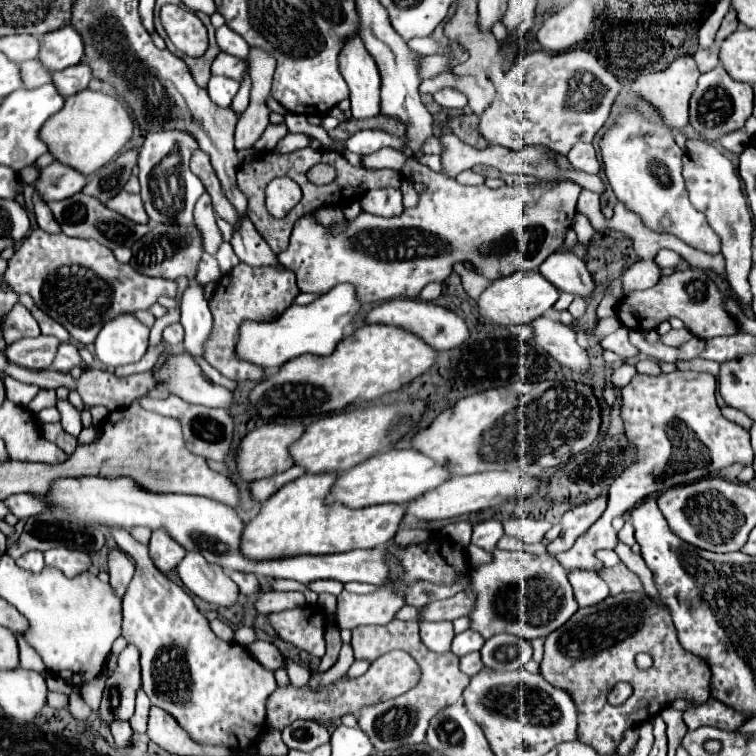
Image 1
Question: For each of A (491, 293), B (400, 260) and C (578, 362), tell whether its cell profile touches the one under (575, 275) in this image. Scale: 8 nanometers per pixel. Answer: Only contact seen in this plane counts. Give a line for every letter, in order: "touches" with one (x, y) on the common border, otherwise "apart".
A: touches (548, 280)
B: touches (547, 257)
C: apart

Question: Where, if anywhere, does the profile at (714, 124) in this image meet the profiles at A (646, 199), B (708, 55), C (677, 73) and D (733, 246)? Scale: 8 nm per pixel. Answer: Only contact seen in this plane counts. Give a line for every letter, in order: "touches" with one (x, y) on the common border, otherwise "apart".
A: apart
B: touches (711, 69)
C: touches (691, 96)
D: touches (707, 140)

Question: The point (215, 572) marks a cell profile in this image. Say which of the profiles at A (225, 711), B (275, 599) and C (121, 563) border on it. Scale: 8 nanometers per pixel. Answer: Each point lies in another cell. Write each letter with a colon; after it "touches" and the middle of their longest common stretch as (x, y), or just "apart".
A: touches (187, 591)
B: apart
C: apart

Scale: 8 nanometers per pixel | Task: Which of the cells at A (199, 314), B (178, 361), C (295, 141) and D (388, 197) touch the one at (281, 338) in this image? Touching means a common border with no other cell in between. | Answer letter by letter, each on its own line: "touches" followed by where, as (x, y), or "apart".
A: apart
B: apart
C: apart
D: apart

